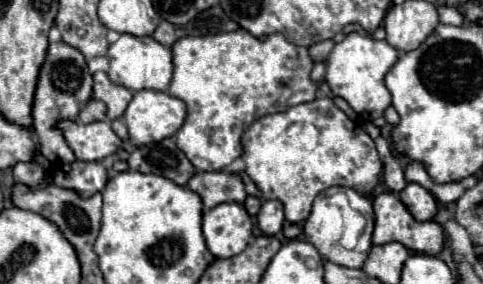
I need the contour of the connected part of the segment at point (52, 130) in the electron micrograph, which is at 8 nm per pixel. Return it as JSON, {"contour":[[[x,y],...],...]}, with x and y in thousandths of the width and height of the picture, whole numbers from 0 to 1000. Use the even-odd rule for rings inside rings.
{"contour":[[[108,151],[99,165],[99,194],[95,215],[83,243],[83,278],[79,278],[79,306],[75,306],[75,342],[70,342],[70,384],[66,384],[66,412],[70,412],[70,468],[79,482],[79,511],[83,511],[83,539],[108,567],[108,574],[149,574],[153,567],[153,539],[141,518],[128,461],[120,447],[112,447],[120,426],[157,426],[166,384],[190,349],[190,264],[182,257],[174,194],[137,158],[137,151]]]}

